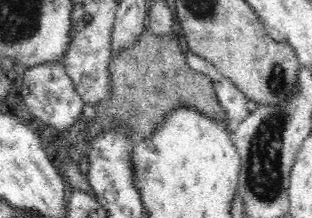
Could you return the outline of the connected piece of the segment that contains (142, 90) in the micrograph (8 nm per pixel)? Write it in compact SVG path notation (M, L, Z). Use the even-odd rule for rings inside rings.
M145 26L143 32L137 36L137 40L131 46L119 50L115 56L112 56L107 70L109 71L109 98L97 102L94 106L96 122L99 122L102 128L120 126L126 122L127 125L130 125L130 132L137 132L137 136L144 139L149 134L153 134L157 122L161 122L161 118L177 106L193 106L211 118L229 121L223 107L217 101L211 79L205 73L197 72L187 64L186 53L183 53L179 46L176 33L155 34Z

